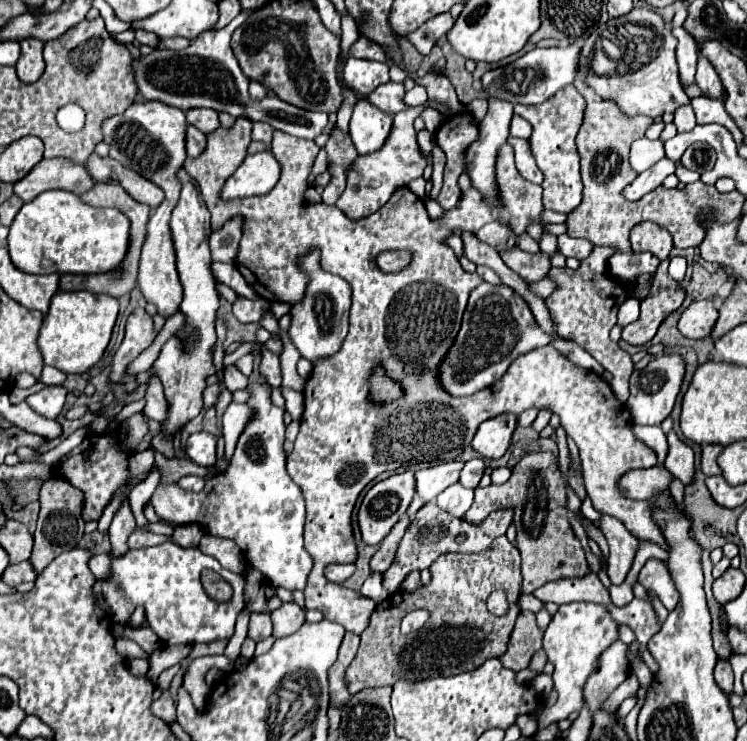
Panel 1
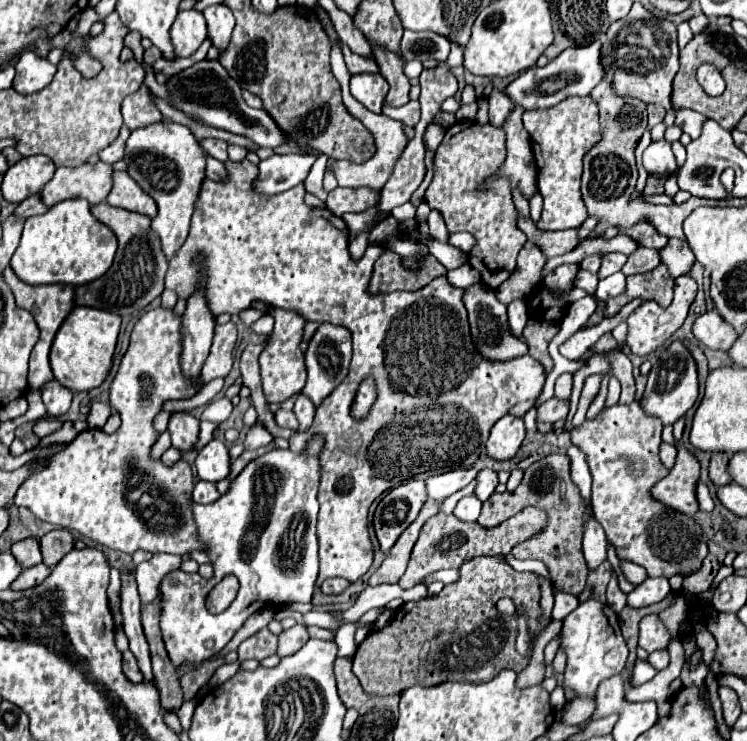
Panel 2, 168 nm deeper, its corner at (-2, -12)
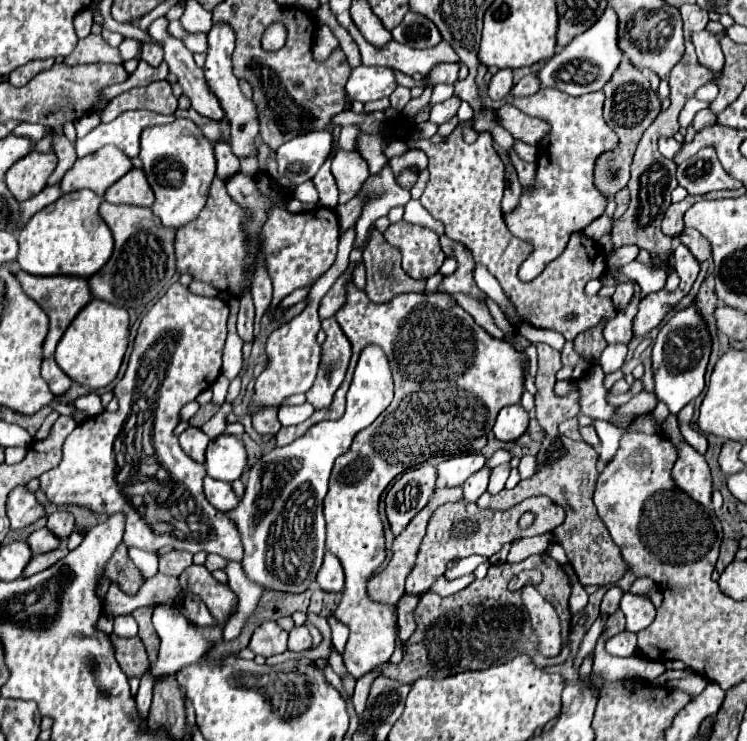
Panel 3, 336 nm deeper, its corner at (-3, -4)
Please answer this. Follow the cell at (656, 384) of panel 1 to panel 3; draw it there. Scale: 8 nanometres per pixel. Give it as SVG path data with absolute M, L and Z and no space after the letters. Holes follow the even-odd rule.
M695 304L679 310L669 322L663 324L659 336L653 344L653 374L655 374L655 394L661 402L669 406L673 416L695 400L705 388L705 370L711 356L711 334L707 322L699 314Z

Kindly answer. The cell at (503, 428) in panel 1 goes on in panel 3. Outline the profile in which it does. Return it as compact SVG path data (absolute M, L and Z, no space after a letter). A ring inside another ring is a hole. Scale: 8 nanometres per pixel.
M513 404L513 406L505 406L501 408L497 422L493 426L495 438L503 440L503 442L511 442L517 440L529 424L529 414L521 404Z

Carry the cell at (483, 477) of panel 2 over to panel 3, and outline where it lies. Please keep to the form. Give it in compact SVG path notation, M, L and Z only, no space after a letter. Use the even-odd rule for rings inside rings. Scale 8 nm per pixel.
M501 464L501 466L493 468L487 492L489 492L489 494L497 494L497 492L501 492L501 490L505 488L505 482L507 482L507 478L509 478L509 472L511 472L511 466L509 466L509 464Z

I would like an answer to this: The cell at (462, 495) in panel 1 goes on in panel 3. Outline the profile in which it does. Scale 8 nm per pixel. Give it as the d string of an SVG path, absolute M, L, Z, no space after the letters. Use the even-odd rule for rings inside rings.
M483 466L479 472L475 472L473 476L469 476L463 484L463 492L465 492L465 500L467 502L477 502L477 498L487 490L487 482L491 476L491 468Z

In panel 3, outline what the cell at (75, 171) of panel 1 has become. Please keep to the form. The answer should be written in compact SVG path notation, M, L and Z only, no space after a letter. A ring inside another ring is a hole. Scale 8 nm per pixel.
M103 146L95 154L79 158L73 164L73 168L61 180L61 190L75 192L87 188L103 196L103 192L131 168L133 164L129 156L125 156L117 146Z

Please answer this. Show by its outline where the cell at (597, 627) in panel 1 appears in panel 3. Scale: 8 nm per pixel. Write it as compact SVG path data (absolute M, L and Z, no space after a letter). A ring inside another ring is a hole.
M621 632L617 636L613 636L611 640L607 640L605 650L613 656L633 656L635 654L635 646L637 646L637 636L631 632Z

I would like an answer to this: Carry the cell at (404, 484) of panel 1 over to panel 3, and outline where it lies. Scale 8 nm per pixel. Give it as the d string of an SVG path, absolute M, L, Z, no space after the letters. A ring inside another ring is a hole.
M423 464L419 468L407 470L387 492L385 512L395 536L399 536L407 524L421 512L431 494L435 492L437 468L431 464Z

